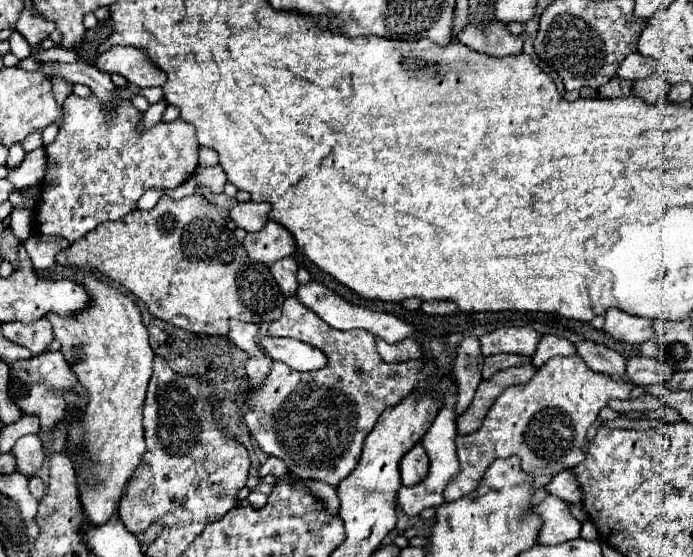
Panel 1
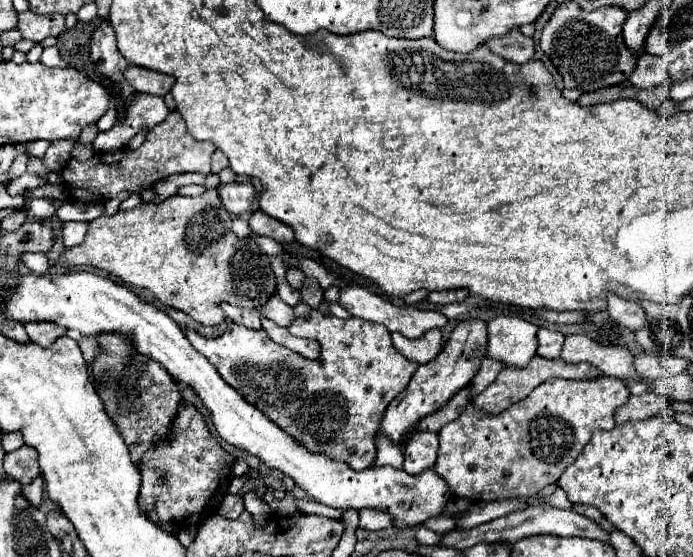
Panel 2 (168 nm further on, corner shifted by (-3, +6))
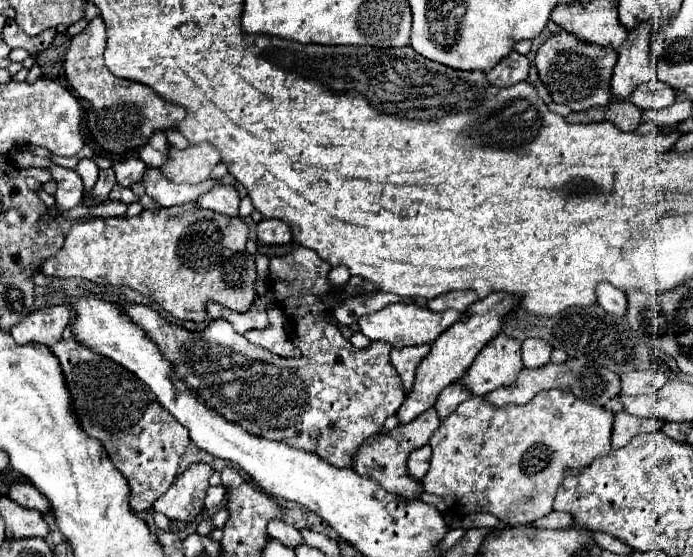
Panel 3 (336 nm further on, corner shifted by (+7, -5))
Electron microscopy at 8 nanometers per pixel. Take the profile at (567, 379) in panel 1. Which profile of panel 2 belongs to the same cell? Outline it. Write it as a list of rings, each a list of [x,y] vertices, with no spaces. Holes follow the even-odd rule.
[[[614,377],[600,379],[548,379],[538,385],[528,397],[510,405],[500,415],[478,413],[472,403],[466,405],[464,413],[448,423],[440,433],[440,449],[436,471],[446,479],[450,493],[454,497],[464,497],[470,501],[500,501],[508,497],[524,497],[538,493],[544,485],[556,483],[562,471],[576,461],[584,445],[590,441],[596,429],[614,427],[614,409],[624,405],[630,391],[624,381]]]

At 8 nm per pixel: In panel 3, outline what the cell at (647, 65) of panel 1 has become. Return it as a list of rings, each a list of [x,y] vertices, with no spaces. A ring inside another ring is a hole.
[[[654,80],[650,84],[640,84],[634,90],[634,96],[630,96],[630,102],[636,104],[642,110],[648,108],[666,108],[674,104],[676,94],[668,84],[662,84],[660,80]]]

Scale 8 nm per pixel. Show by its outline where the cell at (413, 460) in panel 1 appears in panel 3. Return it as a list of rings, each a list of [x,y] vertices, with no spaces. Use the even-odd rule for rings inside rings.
[[[422,446],[418,450],[414,450],[408,458],[408,472],[414,476],[414,478],[422,478],[426,472],[428,472],[428,466],[430,466],[430,456],[432,456],[432,450],[430,446]]]

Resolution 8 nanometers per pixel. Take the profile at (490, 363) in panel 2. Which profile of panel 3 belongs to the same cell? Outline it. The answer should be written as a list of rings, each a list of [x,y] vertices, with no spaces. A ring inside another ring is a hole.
[[[450,384],[450,386],[446,386],[446,388],[440,392],[440,396],[438,396],[436,404],[434,404],[434,408],[436,408],[436,412],[438,412],[438,418],[444,420],[446,416],[450,416],[450,414],[456,410],[456,406],[458,406],[462,400],[468,400],[470,396],[472,396],[472,394],[466,392],[466,388],[462,388],[460,384]]]

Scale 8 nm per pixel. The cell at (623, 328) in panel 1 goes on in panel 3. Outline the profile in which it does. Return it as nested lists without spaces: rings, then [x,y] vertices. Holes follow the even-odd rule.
[[[600,282],[596,286],[596,298],[598,304],[602,304],[602,308],[606,308],[606,312],[616,314],[616,316],[624,316],[626,314],[626,294],[622,290],[618,290],[616,286],[608,284],[608,282]]]

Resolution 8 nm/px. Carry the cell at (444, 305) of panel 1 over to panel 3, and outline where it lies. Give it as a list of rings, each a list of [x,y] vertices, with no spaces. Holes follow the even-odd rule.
[[[462,290],[462,292],[448,292],[448,294],[442,294],[438,298],[432,298],[432,300],[426,302],[426,306],[434,312],[444,312],[444,310],[450,310],[450,308],[464,312],[476,300],[478,300],[478,296],[476,296],[474,290]]]

